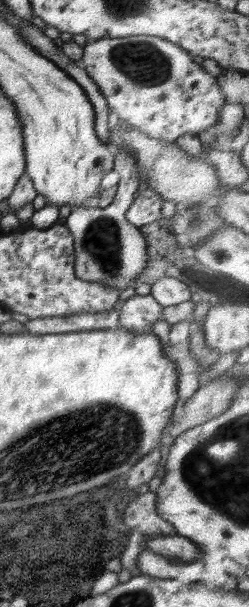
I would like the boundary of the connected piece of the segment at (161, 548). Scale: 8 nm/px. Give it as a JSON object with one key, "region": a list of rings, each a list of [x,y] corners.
{"region":[[[178,534],[174,536],[145,536],[144,543],[149,551],[164,555],[167,559],[178,557],[188,562],[194,562],[201,557],[196,543]]]}

